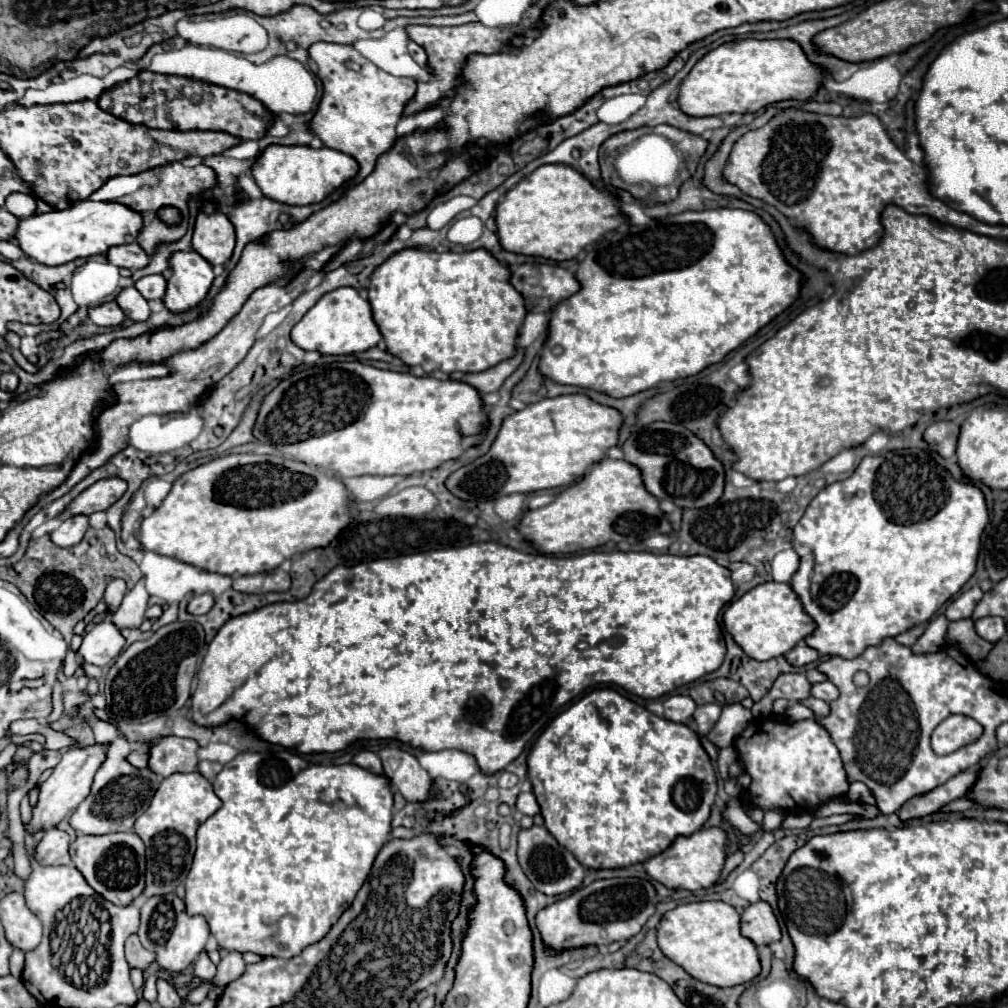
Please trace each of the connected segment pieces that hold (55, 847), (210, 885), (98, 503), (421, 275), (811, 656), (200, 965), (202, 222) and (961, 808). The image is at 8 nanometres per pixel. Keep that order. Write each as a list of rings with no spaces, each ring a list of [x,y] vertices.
[[[59,828],[47,830],[45,836],[41,838],[41,842],[33,844],[31,850],[33,850],[33,858],[41,866],[71,864],[71,858],[69,858],[69,834],[59,830]]]
[[[287,748],[269,750],[269,752],[241,752],[231,762],[223,766],[223,770],[213,780],[215,794],[221,798],[223,806],[207,818],[199,830],[197,830],[197,852],[193,858],[193,866],[189,870],[189,876],[185,880],[185,904],[187,912],[191,916],[201,914],[209,922],[211,934],[217,938],[219,946],[225,950],[235,952],[255,952],[259,956],[279,956],[279,958],[293,958],[303,952],[309,944],[319,942],[329,928],[339,920],[339,916],[351,906],[355,894],[363,886],[375,856],[379,850],[387,844],[389,832],[391,832],[391,816],[393,816],[393,792],[389,778],[385,774],[373,774],[361,766],[355,764],[335,764],[335,766],[323,766],[323,764],[309,764],[301,768],[301,756],[289,754]]]
[[[105,478],[95,482],[93,486],[89,486],[87,490],[83,490],[69,506],[67,506],[67,514],[69,516],[77,516],[77,514],[93,514],[99,510],[107,510],[111,504],[115,504],[123,492],[125,492],[127,484],[123,480],[117,478]]]
[[[407,248],[387,258],[369,278],[367,300],[373,308],[373,320],[383,334],[387,352],[407,366],[421,366],[425,372],[483,372],[515,354],[515,340],[525,320],[521,294],[509,284],[509,268],[497,262],[485,250],[469,252],[433,252]]]
[[[799,642],[789,654],[787,654],[787,660],[789,664],[793,666],[805,666],[805,664],[811,664],[815,660],[819,660],[819,652],[811,646],[807,646],[805,642]]]
[[[203,950],[203,952],[197,956],[197,960],[193,962],[193,970],[195,970],[195,974],[201,976],[203,980],[209,980],[209,978],[215,976],[215,964],[209,960],[209,956],[207,956],[205,950]]]
[[[203,202],[195,218],[193,250],[209,264],[225,264],[235,248],[235,232],[231,220],[219,210],[219,204]]]
[[[959,798],[959,800],[953,800],[951,804],[943,806],[941,812],[965,812],[965,810],[969,810],[973,806],[975,806],[975,802],[971,798]]]

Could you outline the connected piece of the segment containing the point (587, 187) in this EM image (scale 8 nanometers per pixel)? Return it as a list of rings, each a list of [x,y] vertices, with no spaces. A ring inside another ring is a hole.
[[[545,164],[511,188],[495,210],[497,236],[505,250],[563,262],[575,258],[587,244],[625,224],[613,198],[597,190],[579,170],[565,164]]]

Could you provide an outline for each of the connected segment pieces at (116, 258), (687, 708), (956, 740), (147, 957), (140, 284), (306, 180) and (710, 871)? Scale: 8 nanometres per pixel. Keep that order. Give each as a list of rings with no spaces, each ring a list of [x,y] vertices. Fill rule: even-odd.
[[[137,242],[131,244],[123,244],[123,246],[111,246],[105,252],[107,260],[119,268],[129,268],[129,270],[137,270],[149,264],[149,256],[145,252],[141,252],[141,246]]]
[[[677,694],[677,696],[669,696],[665,702],[663,702],[663,708],[665,708],[665,718],[671,720],[671,722],[681,722],[681,724],[687,724],[687,726],[693,726],[693,712],[695,712],[695,702],[693,698],[689,696],[683,696],[683,694]]]
[[[949,716],[945,718],[931,736],[931,748],[935,754],[951,754],[961,746],[973,744],[981,738],[983,726],[967,716]]]
[[[131,934],[127,938],[127,942],[125,942],[125,956],[127,956],[127,962],[129,962],[131,968],[141,968],[141,970],[145,970],[155,960],[155,954],[141,946],[137,934]]]
[[[161,274],[143,276],[135,282],[135,288],[147,300],[161,300],[161,296],[165,296],[165,278]]]
[[[279,144],[267,146],[251,166],[251,176],[265,198],[293,206],[321,202],[325,196],[335,192],[343,182],[353,178],[355,172],[357,162],[339,150],[331,148],[315,150],[311,146],[279,146]]]
[[[721,826],[703,828],[687,838],[679,836],[665,852],[649,858],[645,862],[645,870],[649,872],[649,876],[665,884],[667,888],[685,888],[685,890],[709,888],[721,878],[727,860],[727,842],[729,842],[729,832]]]

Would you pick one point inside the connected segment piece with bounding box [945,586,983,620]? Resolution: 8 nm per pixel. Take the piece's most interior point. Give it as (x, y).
(963, 607)

